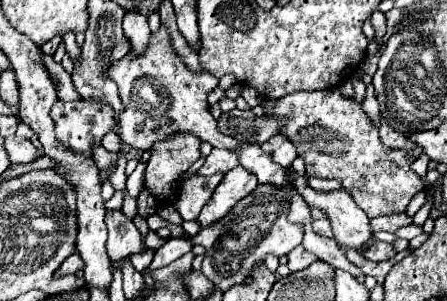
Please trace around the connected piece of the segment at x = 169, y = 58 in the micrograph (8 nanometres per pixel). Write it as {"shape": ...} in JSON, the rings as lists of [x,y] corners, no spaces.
{"shape":[[[164,27],[158,35],[152,35],[150,47],[144,55],[128,53],[120,61],[114,63],[114,71],[108,73],[110,79],[120,89],[120,99],[126,105],[120,113],[120,139],[136,149],[150,149],[152,143],[160,139],[168,139],[168,135],[176,135],[176,131],[188,131],[196,135],[200,141],[208,141],[214,147],[232,149],[240,145],[232,137],[226,137],[218,131],[216,119],[210,115],[208,93],[218,85],[214,75],[192,73],[186,69],[182,59],[172,51],[168,41],[168,33]]]}

